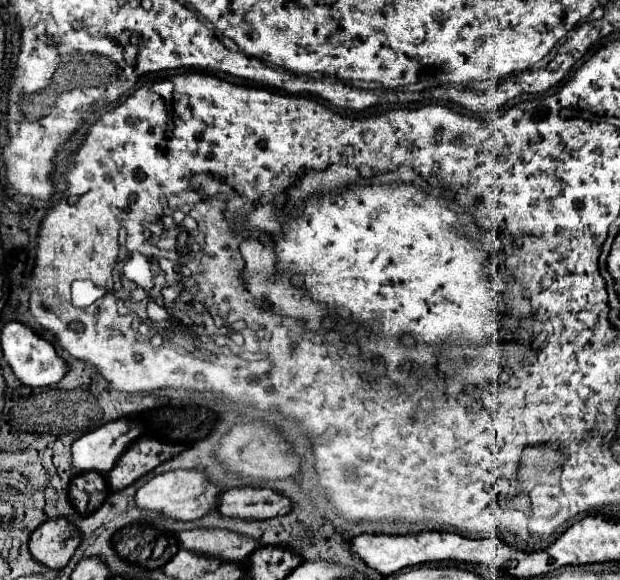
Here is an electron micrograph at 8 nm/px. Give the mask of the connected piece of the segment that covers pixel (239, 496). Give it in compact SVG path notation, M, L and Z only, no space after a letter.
M236 487L220 495L218 511L226 517L238 519L270 519L286 515L292 509L292 501L272 489L260 487Z

